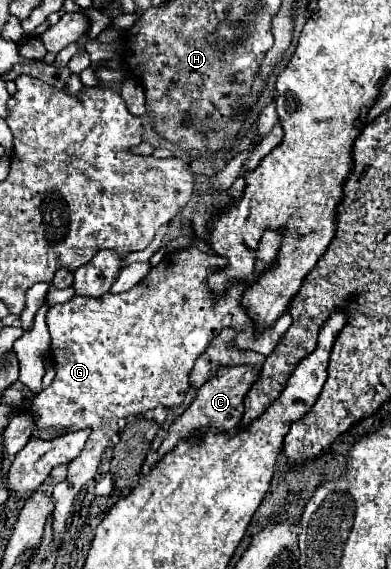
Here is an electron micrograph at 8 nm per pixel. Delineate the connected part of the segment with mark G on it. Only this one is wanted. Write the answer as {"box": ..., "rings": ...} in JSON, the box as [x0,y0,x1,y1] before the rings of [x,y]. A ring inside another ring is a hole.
{"box":[30,245,292,547],"rings":[[[192,245],[184,251],[178,253],[168,253],[164,257],[164,263],[156,265],[150,269],[150,273],[136,283],[130,291],[124,293],[104,293],[98,299],[88,299],[74,295],[68,303],[54,305],[50,307],[46,315],[48,331],[52,337],[52,363],[56,369],[56,377],[50,387],[42,389],[30,407],[30,413],[34,417],[36,427],[52,431],[60,429],[62,433],[70,433],[76,429],[92,429],[92,435],[88,437],[82,453],[68,463],[68,475],[60,485],[54,487],[52,491],[52,503],[54,503],[54,513],[52,513],[52,529],[54,529],[54,543],[60,547],[64,533],[66,533],[66,519],[72,511],[74,497],[80,491],[80,487],[96,477],[98,465],[102,461],[102,455],[110,443],[110,437],[118,433],[118,421],[128,415],[140,415],[156,407],[172,409],[178,407],[186,391],[190,387],[188,375],[200,357],[202,351],[210,345],[210,341],[222,331],[222,329],[234,329],[234,343],[232,347],[236,349],[252,349],[262,355],[270,355],[280,341],[280,337],[288,331],[292,319],[288,311],[272,325],[268,327],[258,339],[254,339],[254,323],[246,315],[246,311],[240,307],[240,295],[244,293],[244,287],[234,285],[228,289],[224,299],[218,299],[218,303],[212,299],[208,287],[206,287],[206,275],[212,269],[224,267],[226,259],[220,255],[210,255],[208,251]]]}

